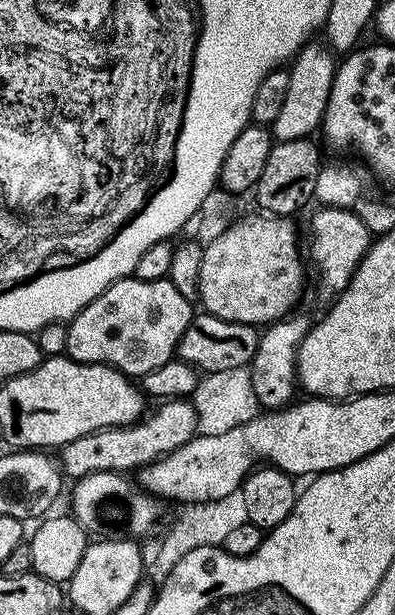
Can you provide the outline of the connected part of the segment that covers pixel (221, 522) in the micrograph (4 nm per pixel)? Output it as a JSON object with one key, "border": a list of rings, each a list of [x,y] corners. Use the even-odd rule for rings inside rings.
{"border":[[[239,490],[236,493],[229,493],[223,499],[187,503],[179,510],[180,514],[175,518],[170,530],[166,536],[161,539],[159,557],[154,564],[148,568],[148,576],[153,583],[161,584],[166,581],[168,575],[171,574],[172,568],[180,562],[180,560],[188,554],[200,547],[221,547],[225,537],[233,531],[240,528],[246,522],[248,512],[245,509],[244,494]]]}

